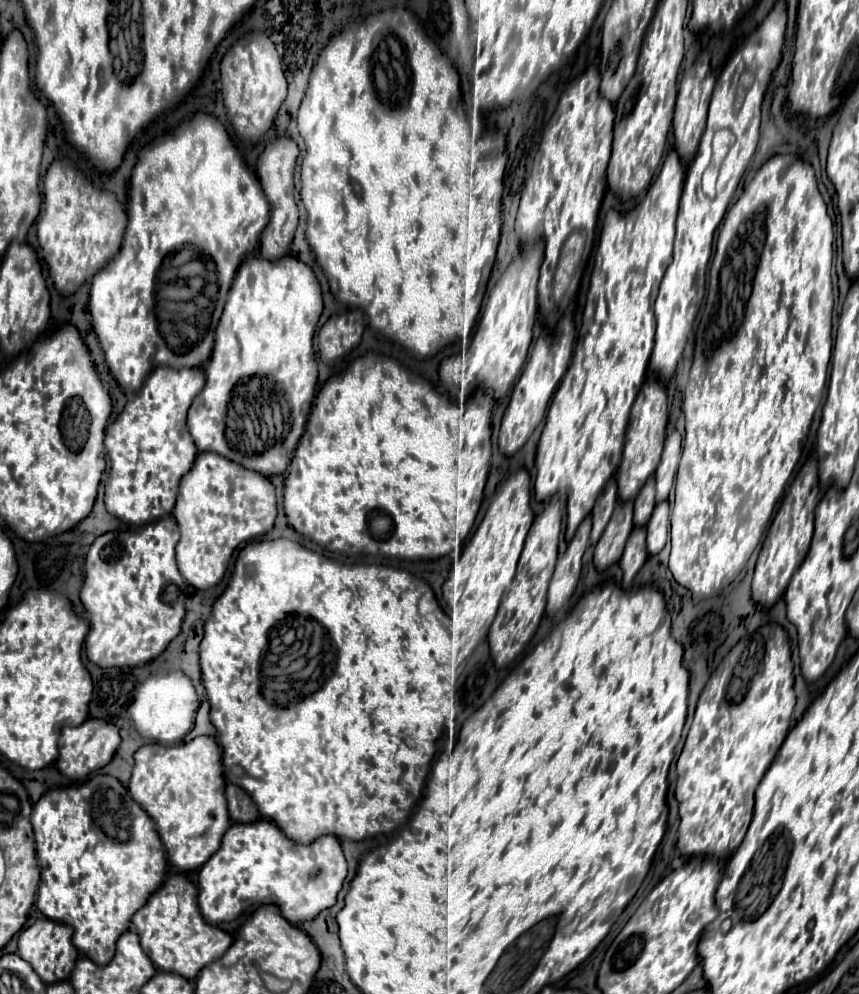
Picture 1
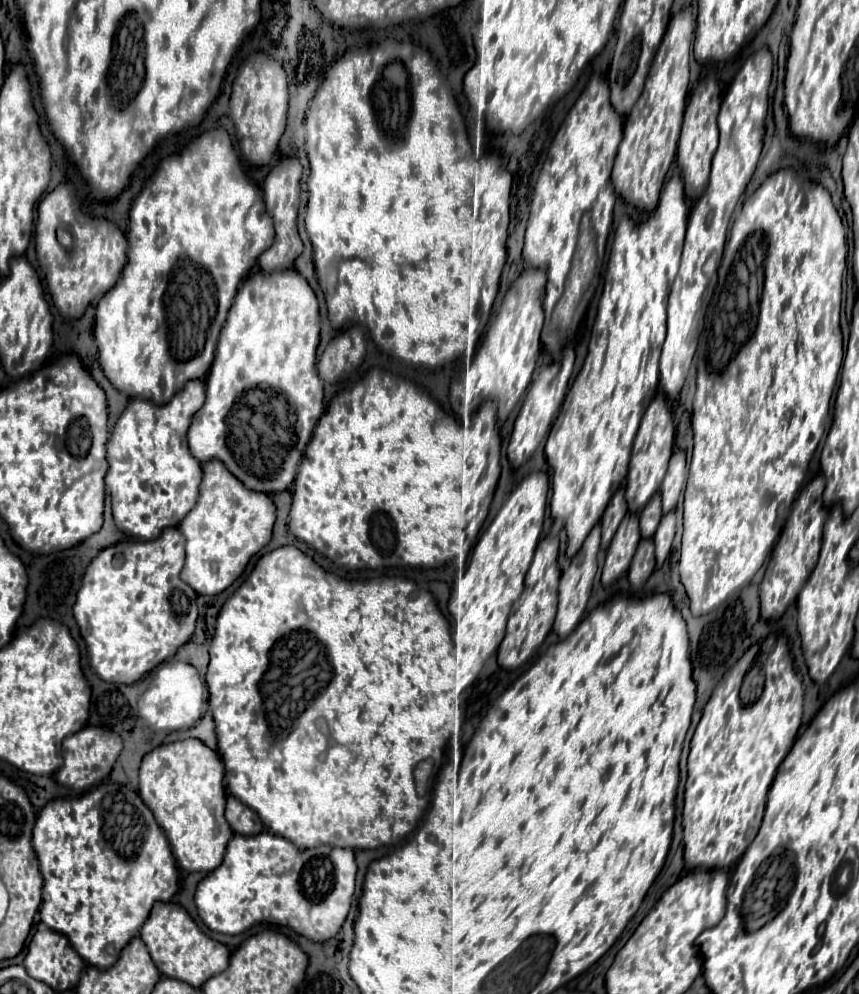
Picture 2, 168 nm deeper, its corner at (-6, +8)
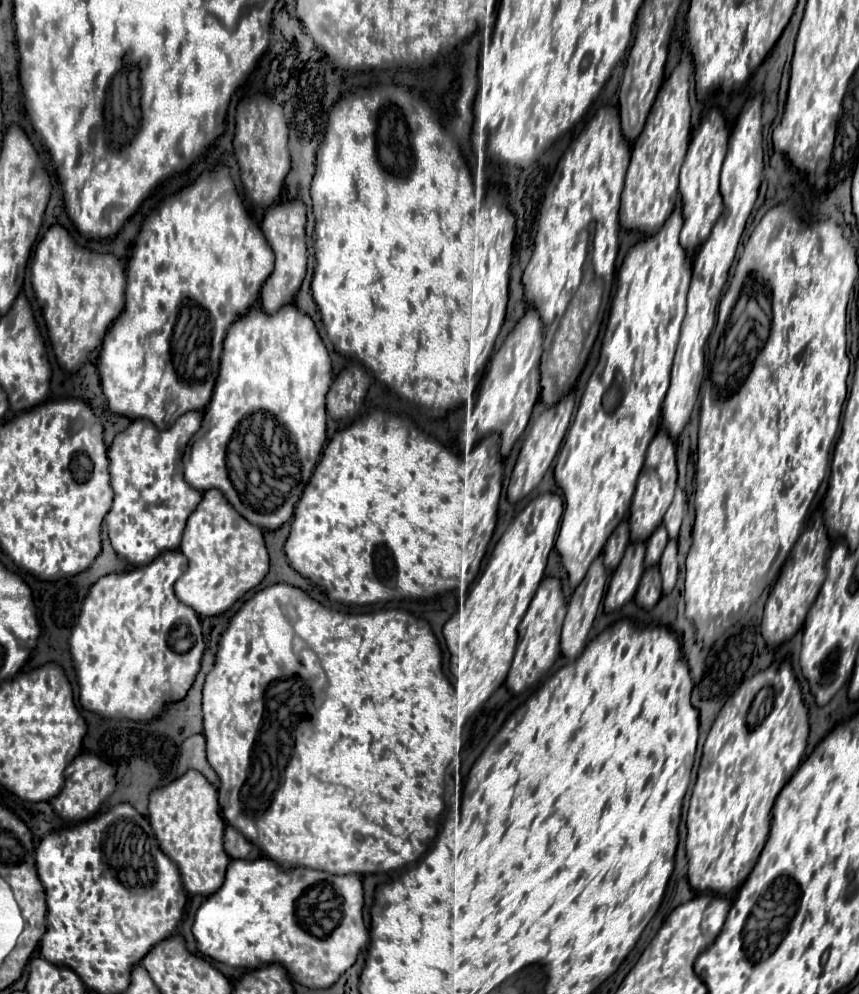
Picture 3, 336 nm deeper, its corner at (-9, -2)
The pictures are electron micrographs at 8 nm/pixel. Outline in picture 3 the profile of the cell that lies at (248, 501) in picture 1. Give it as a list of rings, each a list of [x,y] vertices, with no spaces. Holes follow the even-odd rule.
[[[211,488],[189,516],[179,550],[189,558],[187,572],[177,580],[175,594],[199,616],[215,616],[231,608],[245,592],[257,586],[269,570],[263,530],[237,514],[223,492]]]

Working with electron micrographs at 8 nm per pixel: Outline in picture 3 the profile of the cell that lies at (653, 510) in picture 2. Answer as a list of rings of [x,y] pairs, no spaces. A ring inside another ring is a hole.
[[[661,524],[661,526],[649,536],[649,540],[647,540],[647,554],[645,554],[645,566],[647,566],[647,568],[659,562],[659,556],[663,554],[663,548],[665,548],[667,540],[669,540],[667,530],[665,530],[665,526]]]

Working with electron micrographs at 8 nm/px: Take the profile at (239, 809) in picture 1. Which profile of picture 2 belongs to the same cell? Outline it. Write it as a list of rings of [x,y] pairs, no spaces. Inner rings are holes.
[[[228,796],[226,802],[226,820],[232,826],[234,834],[244,834],[244,836],[256,836],[260,832],[264,832],[264,824],[260,822],[260,818],[256,816],[254,810],[250,810],[248,806],[240,804],[236,798]]]

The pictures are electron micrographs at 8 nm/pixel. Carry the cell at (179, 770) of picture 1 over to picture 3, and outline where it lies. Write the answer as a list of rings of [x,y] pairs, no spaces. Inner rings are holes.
[[[187,770],[183,776],[149,794],[149,822],[159,846],[175,862],[191,894],[209,896],[221,888],[231,860],[223,848],[225,820],[219,814],[217,788],[199,770]]]

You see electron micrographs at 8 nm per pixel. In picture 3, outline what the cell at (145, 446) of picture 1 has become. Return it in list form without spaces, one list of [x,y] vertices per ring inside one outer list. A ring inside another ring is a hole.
[[[193,410],[183,414],[169,430],[157,430],[155,424],[147,420],[133,420],[127,430],[119,432],[109,448],[109,472],[111,472],[111,486],[115,492],[111,510],[105,516],[105,524],[109,530],[109,540],[119,556],[123,556],[133,566],[149,564],[153,558],[167,550],[177,550],[181,544],[181,536],[185,530],[185,522],[195,506],[201,502],[201,492],[191,488],[187,480],[183,480],[183,452],[189,438],[199,430],[203,412]]]

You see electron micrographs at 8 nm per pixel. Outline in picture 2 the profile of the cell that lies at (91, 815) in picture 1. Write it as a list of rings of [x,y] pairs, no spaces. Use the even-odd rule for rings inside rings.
[[[102,782],[100,786],[88,790],[86,794],[82,794],[80,798],[58,798],[52,800],[50,804],[44,806],[44,810],[40,812],[36,826],[34,826],[34,838],[32,838],[32,846],[34,852],[38,856],[40,862],[40,874],[44,878],[44,886],[42,886],[42,906],[40,906],[40,920],[54,932],[62,934],[68,938],[68,942],[72,944],[72,948],[78,952],[78,956],[98,968],[98,970],[108,970],[112,964],[116,964],[122,948],[140,934],[142,924],[146,922],[146,918],[150,916],[150,910],[156,902],[170,902],[170,898],[176,894],[178,890],[178,868],[176,868],[176,860],[172,856],[170,844],[162,832],[162,828],[156,824],[152,812],[148,810],[148,806],[142,802],[142,798],[138,796],[138,792],[134,792],[128,786],[118,786],[112,782]]]

